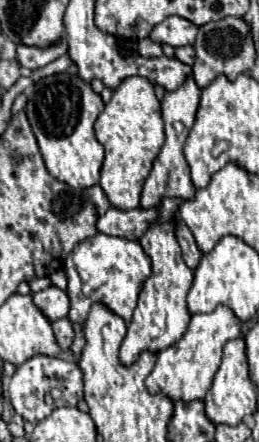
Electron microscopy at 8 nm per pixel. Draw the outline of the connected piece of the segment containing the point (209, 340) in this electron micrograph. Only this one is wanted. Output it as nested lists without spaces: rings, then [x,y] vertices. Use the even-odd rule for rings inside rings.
[[[217,306],[211,314],[193,314],[183,338],[157,354],[157,364],[147,378],[149,392],[165,392],[173,400],[203,398],[223,360],[223,346],[243,334],[243,322],[227,306]]]

